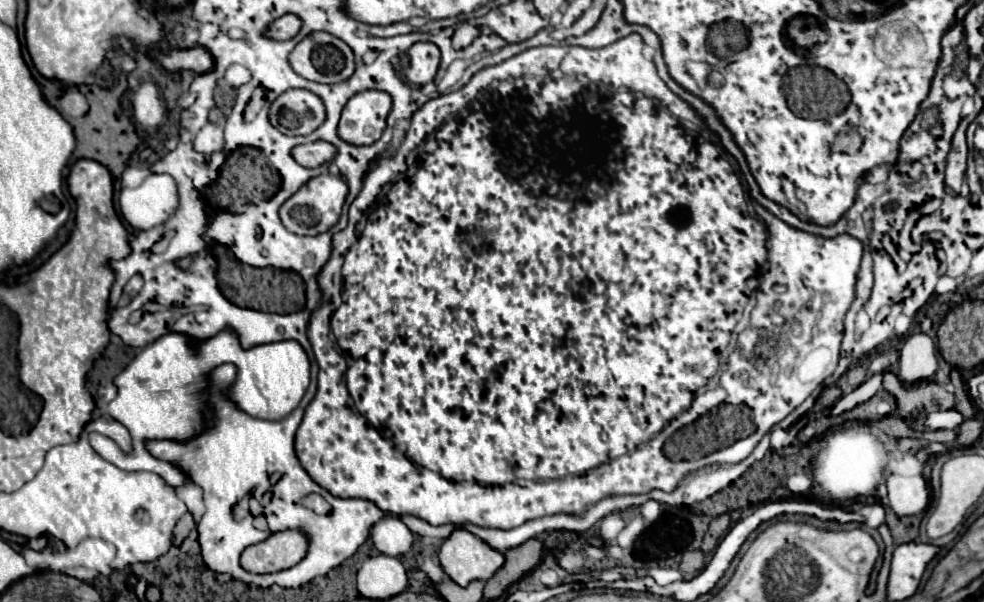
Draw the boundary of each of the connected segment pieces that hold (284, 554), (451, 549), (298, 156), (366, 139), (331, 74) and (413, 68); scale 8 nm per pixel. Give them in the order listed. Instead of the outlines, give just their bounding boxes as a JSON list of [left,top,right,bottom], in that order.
[[241,530,309,574],[439,528,505,586],[293,142,337,168],[339,90,393,146],[289,32,355,82],[403,42,441,86]]

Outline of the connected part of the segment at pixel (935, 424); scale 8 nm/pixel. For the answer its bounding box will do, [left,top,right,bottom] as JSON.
[925,410,963,430]

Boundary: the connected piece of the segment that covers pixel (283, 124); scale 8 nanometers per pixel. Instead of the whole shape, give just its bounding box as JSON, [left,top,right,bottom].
[269,90,325,136]

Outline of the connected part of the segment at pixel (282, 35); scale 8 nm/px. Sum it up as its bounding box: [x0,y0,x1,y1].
[267,14,301,40]

